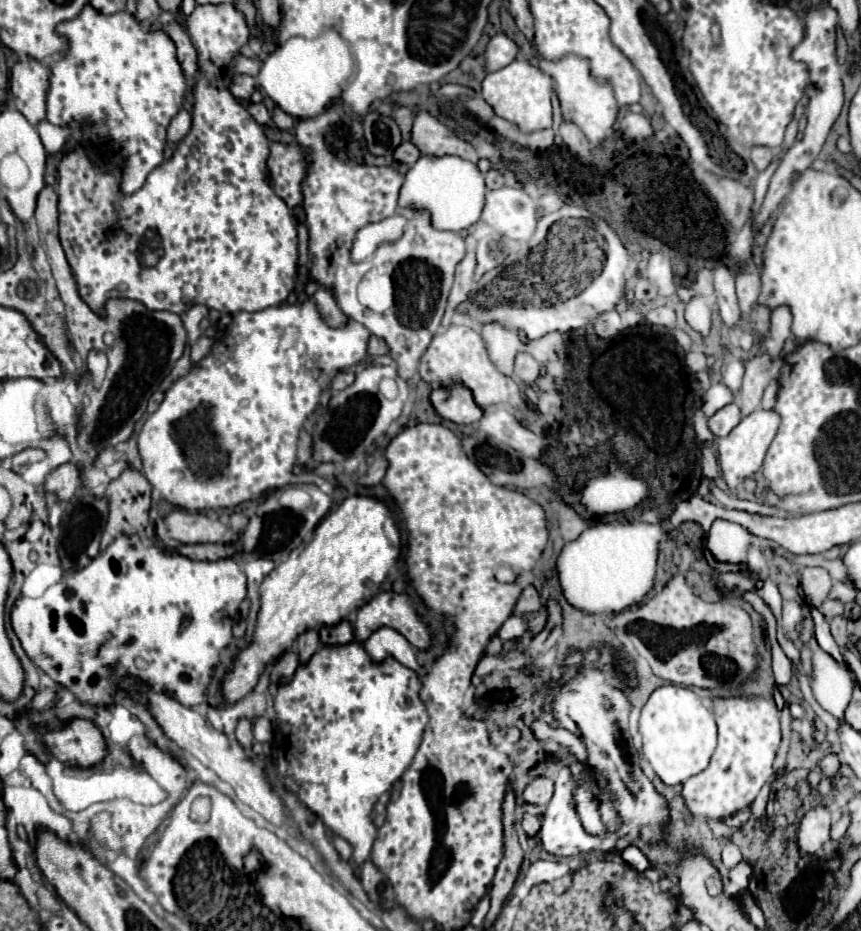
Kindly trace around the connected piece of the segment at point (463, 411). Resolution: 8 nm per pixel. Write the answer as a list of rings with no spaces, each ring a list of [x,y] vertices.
[[[460,382],[436,388],[430,400],[442,418],[456,424],[476,424],[484,414],[484,410],[474,402],[472,390]]]

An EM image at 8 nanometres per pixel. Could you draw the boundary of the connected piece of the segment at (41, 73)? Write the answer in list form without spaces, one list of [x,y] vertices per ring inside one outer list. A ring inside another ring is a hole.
[[[36,60],[16,62],[10,76],[10,92],[18,112],[36,126],[46,118],[44,94],[48,92],[48,66]]]

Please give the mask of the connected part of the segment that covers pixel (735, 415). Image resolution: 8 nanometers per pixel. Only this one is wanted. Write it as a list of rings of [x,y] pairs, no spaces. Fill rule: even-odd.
[[[726,404],[724,408],[720,408],[714,416],[708,418],[708,428],[710,432],[720,438],[720,436],[728,436],[730,430],[740,422],[740,410],[736,404]]]

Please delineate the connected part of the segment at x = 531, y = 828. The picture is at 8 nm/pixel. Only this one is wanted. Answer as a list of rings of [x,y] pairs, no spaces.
[[[524,814],[522,820],[518,822],[518,826],[526,836],[536,836],[540,830],[540,820],[534,814]]]

